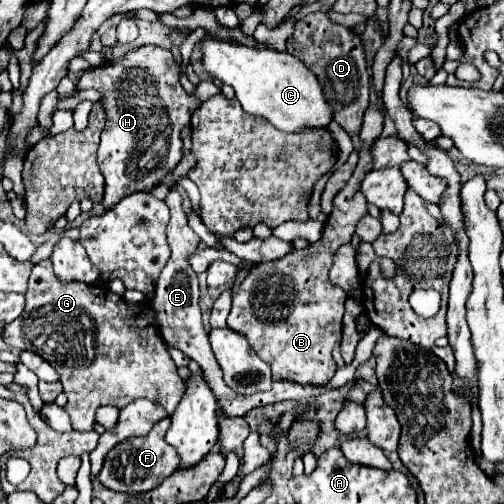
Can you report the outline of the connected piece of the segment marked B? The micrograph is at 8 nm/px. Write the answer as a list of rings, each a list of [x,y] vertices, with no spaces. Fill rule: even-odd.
[[[369,105],[363,117],[361,127],[361,151],[359,151],[359,163],[353,171],[351,181],[335,195],[333,199],[333,211],[325,221],[323,235],[317,243],[311,243],[305,251],[293,251],[277,261],[261,263],[251,269],[251,273],[245,277],[243,285],[233,293],[233,307],[227,317],[229,329],[245,335],[253,349],[261,355],[263,361],[271,365],[273,381],[295,381],[301,385],[323,385],[335,375],[335,361],[333,361],[333,349],[341,345],[341,317],[343,317],[343,303],[347,299],[347,293],[339,287],[327,281],[321,275],[329,275],[329,269],[333,265],[333,257],[341,245],[351,243],[351,237],[357,229],[357,223],[361,217],[367,215],[367,201],[359,191],[361,177],[373,169],[371,157],[369,157],[369,145],[377,141],[383,129],[383,113],[377,105]],[[263,275],[283,275],[279,281],[275,281],[271,287],[263,293]]]

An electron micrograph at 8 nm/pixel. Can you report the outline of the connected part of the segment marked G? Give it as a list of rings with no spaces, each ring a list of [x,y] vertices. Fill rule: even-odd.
[[[45,259],[33,267],[33,273],[29,277],[25,309],[21,317],[17,317],[11,325],[5,327],[3,341],[9,347],[33,351],[55,367],[55,371],[59,373],[59,381],[63,385],[63,393],[67,395],[65,411],[71,417],[73,429],[77,431],[91,431],[95,427],[95,413],[99,407],[113,405],[117,409],[123,409],[137,399],[155,401],[167,411],[167,415],[171,415],[173,409],[177,407],[177,401],[181,399],[181,393],[185,391],[185,383],[177,375],[177,365],[163,347],[149,305],[151,303],[131,305],[123,297],[109,291],[109,287],[105,285],[61,281],[53,273],[53,263]]]

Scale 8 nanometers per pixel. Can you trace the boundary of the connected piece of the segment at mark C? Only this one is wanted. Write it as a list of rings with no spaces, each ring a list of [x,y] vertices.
[[[205,39],[205,41],[197,43],[197,47],[199,45],[201,45],[203,71],[213,81],[221,81],[223,85],[233,87],[245,113],[259,115],[259,117],[267,119],[269,123],[273,123],[277,129],[287,131],[287,133],[297,131],[297,129],[319,129],[319,127],[327,127],[331,123],[333,109],[329,109],[329,105],[323,97],[317,77],[313,77],[313,73],[297,57],[293,57],[285,51],[253,49],[253,47],[245,47],[245,45],[239,45],[233,41],[221,41],[221,39]]]

